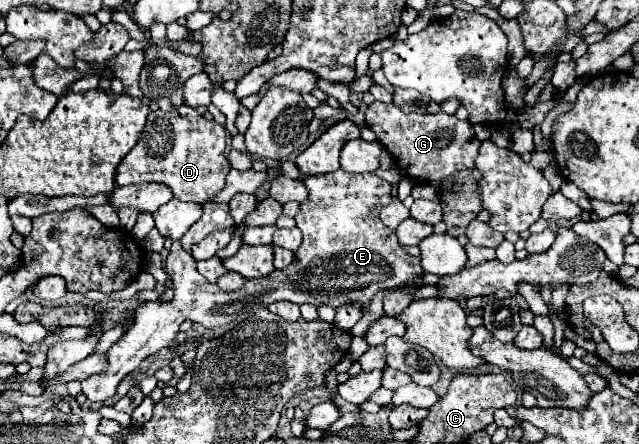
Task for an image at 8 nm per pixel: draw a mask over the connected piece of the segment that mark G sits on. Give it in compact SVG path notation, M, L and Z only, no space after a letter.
M373 102L365 112L365 122L377 134L377 140L397 158L401 174L415 182L445 180L459 170L475 168L481 142L477 140L473 126L453 114L405 114L395 104Z

